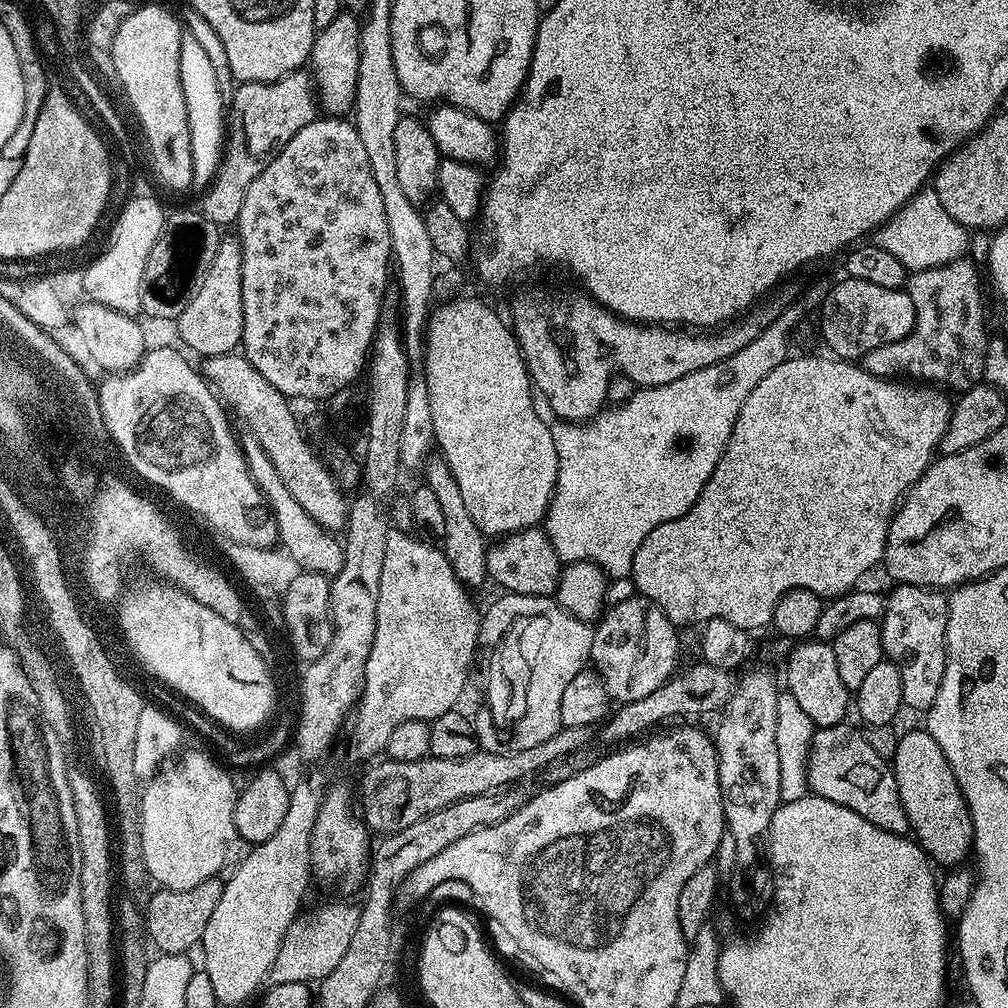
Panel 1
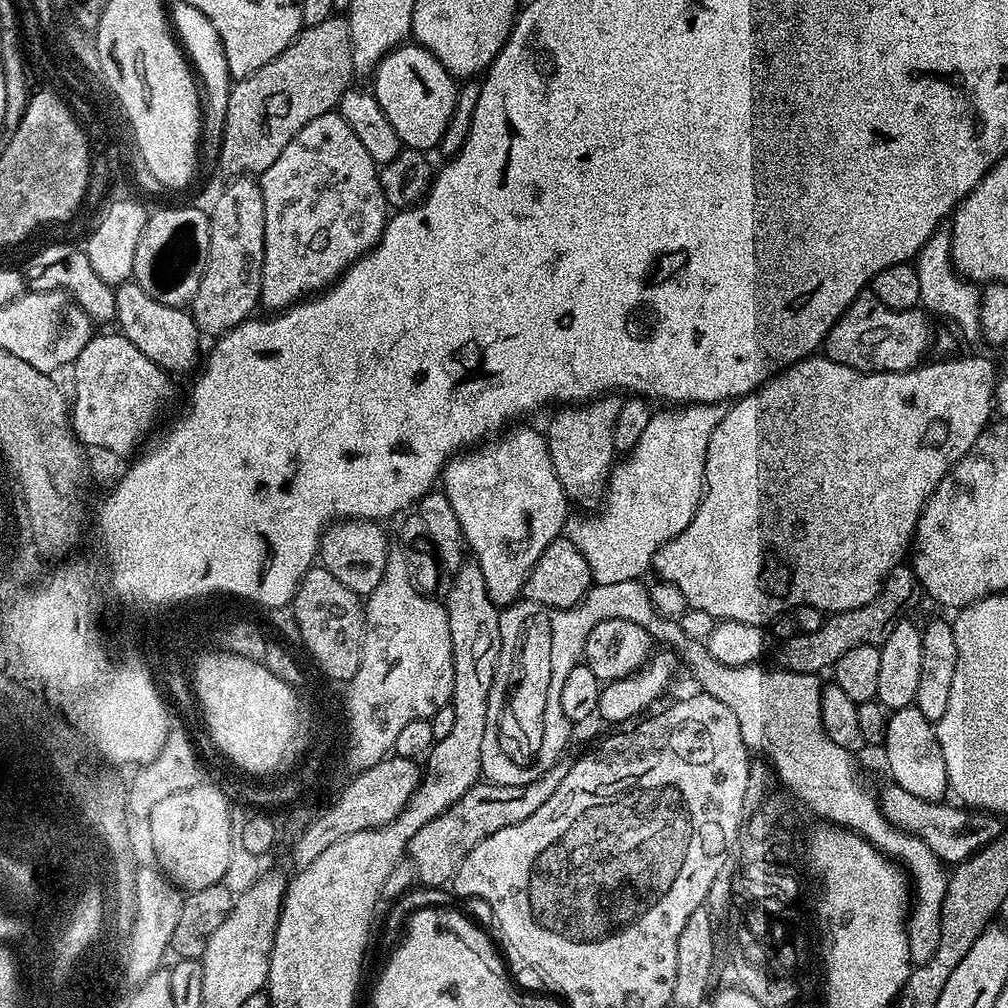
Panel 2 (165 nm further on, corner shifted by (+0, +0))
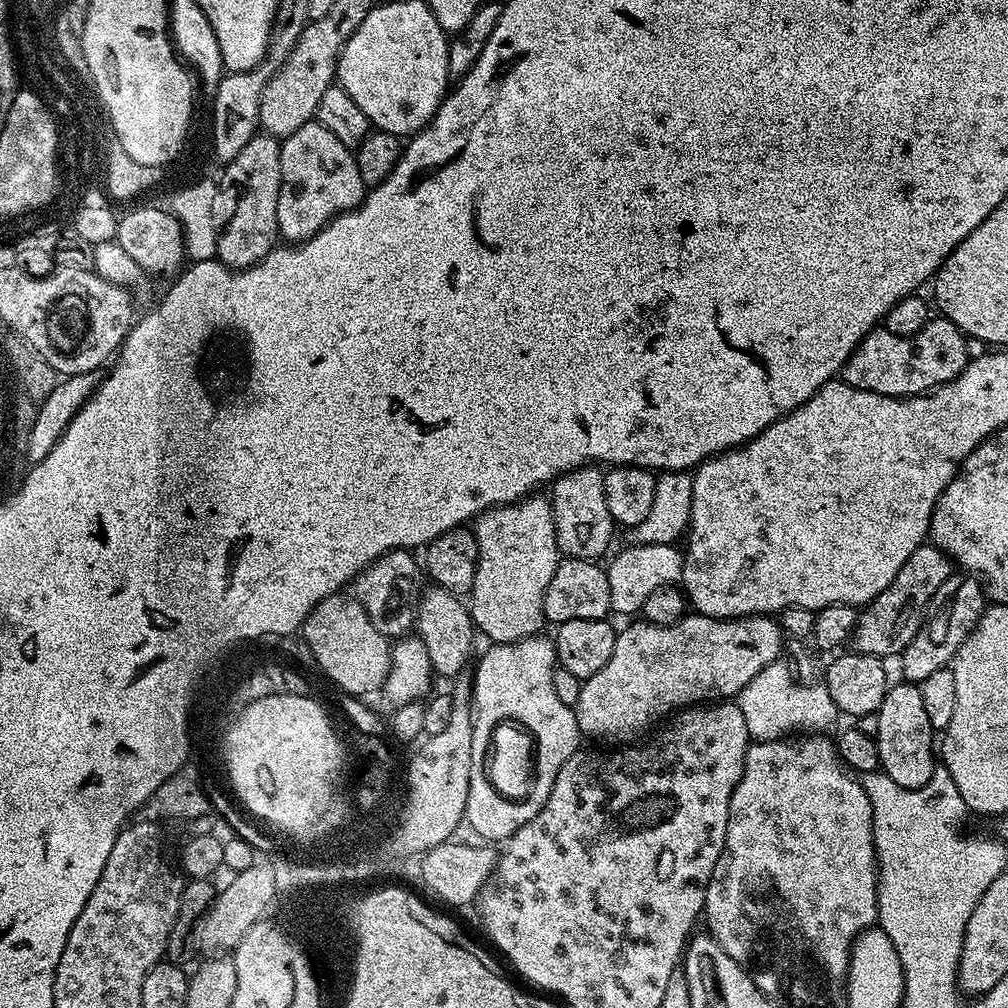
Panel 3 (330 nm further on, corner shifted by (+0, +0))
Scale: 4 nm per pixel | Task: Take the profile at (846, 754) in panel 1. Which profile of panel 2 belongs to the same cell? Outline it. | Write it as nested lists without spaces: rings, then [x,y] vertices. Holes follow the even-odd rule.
[[[891,782],[885,784],[885,788],[878,792],[880,808],[884,811],[885,818],[901,832],[908,832],[926,842],[926,846],[930,846],[930,850],[934,850],[936,857],[943,860],[945,865],[960,864],[990,842],[994,842],[994,838],[1005,831],[1005,821],[991,812],[969,811],[967,807],[957,806],[955,803],[952,805],[949,802],[914,798],[914,794],[902,790],[902,786]]]

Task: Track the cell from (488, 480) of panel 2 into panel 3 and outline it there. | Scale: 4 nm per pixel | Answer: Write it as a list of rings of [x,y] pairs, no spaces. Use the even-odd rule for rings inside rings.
[[[533,494],[517,500],[514,504],[499,504],[476,517],[474,531],[478,542],[478,570],[474,574],[474,586],[470,593],[472,623],[476,625],[481,637],[489,636],[493,645],[517,644],[535,636],[545,627],[544,595],[554,570],[562,559],[560,548],[556,545],[554,514],[552,502],[547,495]]]

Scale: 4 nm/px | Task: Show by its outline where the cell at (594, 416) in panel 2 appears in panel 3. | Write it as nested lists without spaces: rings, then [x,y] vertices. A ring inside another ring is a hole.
[[[585,466],[557,476],[550,485],[550,499],[556,545],[560,548],[561,557],[569,560],[599,561],[600,556],[609,555],[608,547],[612,544],[614,521],[606,506],[604,472],[599,467]]]

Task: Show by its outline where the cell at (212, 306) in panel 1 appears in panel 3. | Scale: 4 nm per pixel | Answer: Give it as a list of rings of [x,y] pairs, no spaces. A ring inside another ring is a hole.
[[[257,134],[246,142],[246,146],[242,146],[242,150],[238,150],[233,160],[223,165],[224,176],[229,180],[227,183],[240,187],[233,217],[221,229],[216,244],[215,259],[227,268],[239,270],[254,266],[266,258],[281,239],[278,230],[278,190],[282,186],[280,146],[281,141],[277,137]]]

